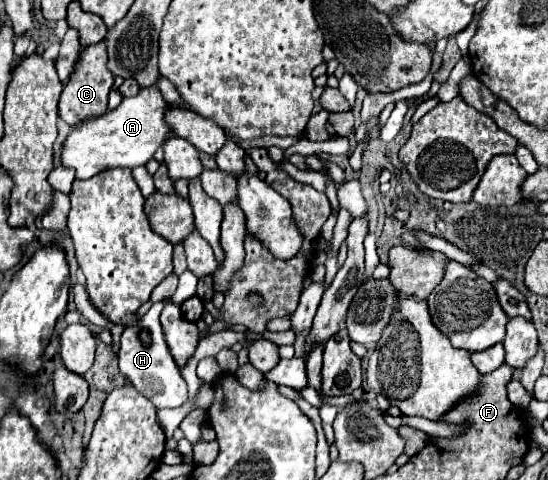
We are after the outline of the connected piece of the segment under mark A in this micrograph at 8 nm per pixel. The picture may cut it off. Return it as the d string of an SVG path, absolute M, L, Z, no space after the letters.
M157 85L143 87L135 97L123 99L113 111L73 125L61 149L61 163L73 167L79 179L89 179L107 169L133 169L145 165L171 131L163 121L165 107L167 103Z

